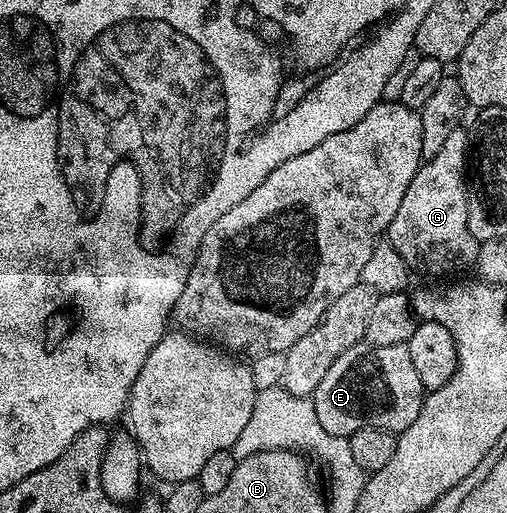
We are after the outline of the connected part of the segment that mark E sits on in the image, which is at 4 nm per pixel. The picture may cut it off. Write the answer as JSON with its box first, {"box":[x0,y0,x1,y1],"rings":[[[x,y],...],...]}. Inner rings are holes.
{"box":[310,342,426,439],"rings":[[[367,342],[357,347],[346,349],[330,370],[326,377],[318,384],[318,389],[310,396],[314,409],[318,413],[318,421],[322,421],[322,429],[326,433],[335,435],[338,439],[347,439],[348,436],[358,433],[358,429],[386,429],[387,431],[401,432],[407,429],[418,417],[418,409],[422,409],[426,392],[418,372],[410,362],[410,349],[406,345],[378,345],[373,347]]]}

